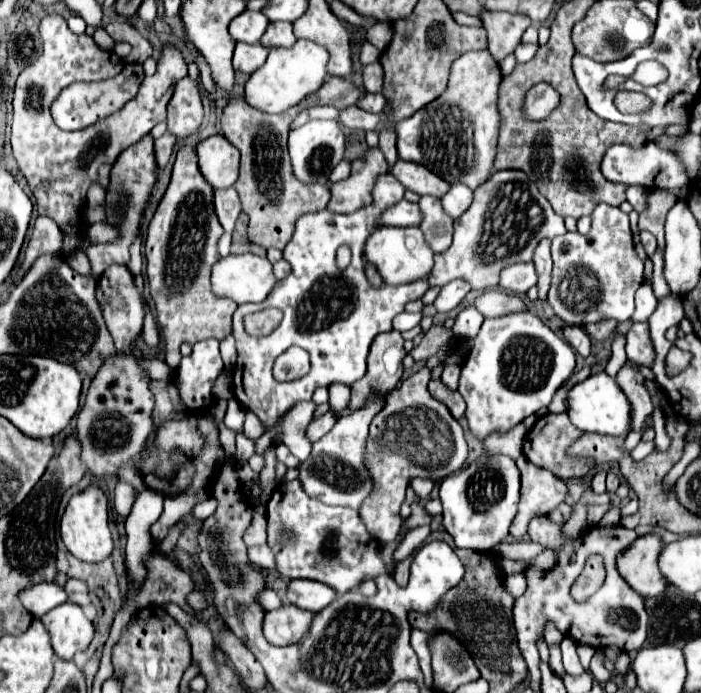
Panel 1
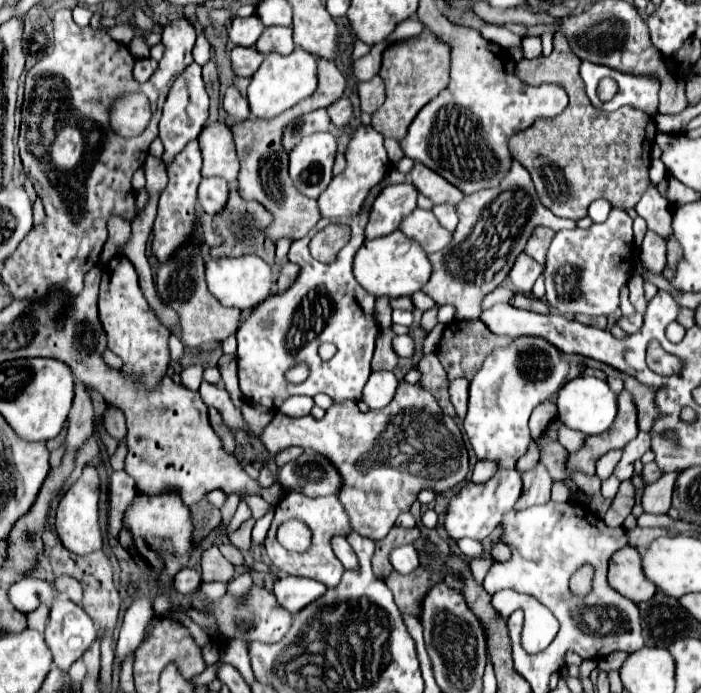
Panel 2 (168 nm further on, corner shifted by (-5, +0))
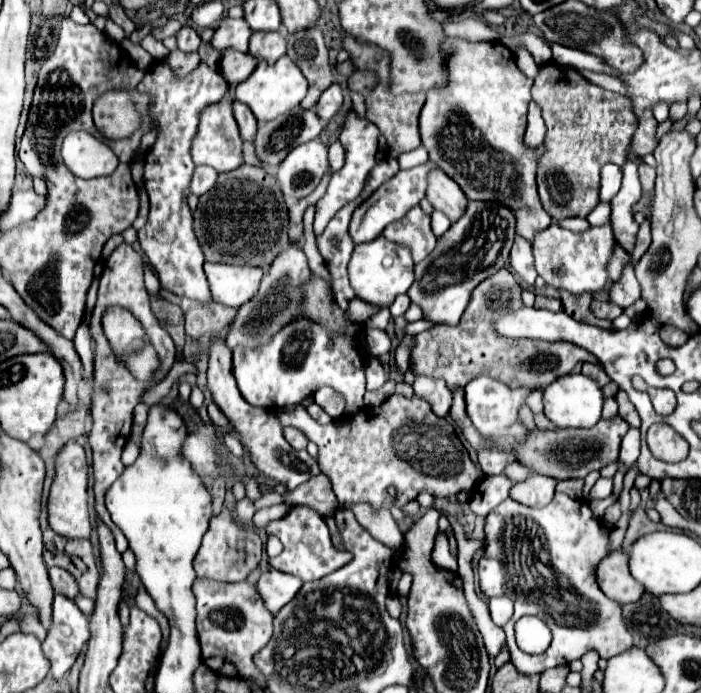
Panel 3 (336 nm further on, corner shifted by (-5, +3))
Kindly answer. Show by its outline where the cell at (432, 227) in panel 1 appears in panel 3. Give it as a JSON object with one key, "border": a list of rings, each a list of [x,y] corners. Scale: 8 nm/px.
{"border":[[[420,206],[412,208],[412,214],[406,214],[402,220],[386,226],[382,236],[408,248],[412,252],[414,264],[422,262],[436,246],[436,236],[430,230],[430,216],[426,216]]]}

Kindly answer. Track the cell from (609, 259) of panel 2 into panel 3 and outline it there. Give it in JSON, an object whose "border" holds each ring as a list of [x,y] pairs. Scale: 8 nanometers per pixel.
{"border":[[[552,222],[546,230],[540,230],[534,234],[532,240],[532,254],[534,254],[534,266],[538,276],[544,278],[548,286],[554,288],[566,288],[572,294],[582,292],[598,292],[604,290],[608,284],[608,256],[612,254],[612,244],[616,242],[610,224],[590,228],[586,232],[574,234],[566,228],[560,228],[556,222]]]}

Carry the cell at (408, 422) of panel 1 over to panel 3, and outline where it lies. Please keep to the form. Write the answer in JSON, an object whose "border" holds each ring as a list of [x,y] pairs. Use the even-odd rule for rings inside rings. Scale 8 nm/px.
{"border":[[[392,394],[386,402],[382,402],[376,408],[362,408],[358,414],[350,418],[332,420],[330,424],[322,426],[310,414],[304,410],[304,406],[288,406],[284,410],[278,410],[278,418],[282,426],[296,426],[304,430],[308,440],[318,444],[318,462],[320,470],[332,480],[336,498],[340,502],[340,508],[350,508],[356,502],[368,502],[376,510],[392,506],[402,508],[406,502],[414,500],[420,492],[428,492],[434,498],[452,498],[462,490],[472,490],[482,478],[484,472],[474,466],[474,462],[468,456],[468,450],[458,440],[454,426],[446,420],[436,416],[428,402],[420,398],[406,398],[402,394]],[[388,486],[394,486],[398,492],[398,498],[392,500],[386,492]]]}

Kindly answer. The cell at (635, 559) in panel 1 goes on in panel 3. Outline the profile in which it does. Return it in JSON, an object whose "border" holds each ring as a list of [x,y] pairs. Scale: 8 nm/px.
{"border":[[[622,550],[610,552],[596,568],[596,580],[600,590],[618,604],[630,604],[640,600],[644,586],[640,586],[628,570],[628,554]]]}

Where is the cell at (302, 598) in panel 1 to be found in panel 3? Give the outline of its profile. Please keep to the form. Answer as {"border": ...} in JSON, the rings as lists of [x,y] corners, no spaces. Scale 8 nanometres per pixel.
{"border":[[[276,570],[264,572],[260,576],[260,580],[256,582],[256,590],[258,590],[264,606],[272,614],[276,614],[282,606],[286,606],[296,596],[300,586],[302,586],[300,578],[296,578],[292,574],[276,572]]]}

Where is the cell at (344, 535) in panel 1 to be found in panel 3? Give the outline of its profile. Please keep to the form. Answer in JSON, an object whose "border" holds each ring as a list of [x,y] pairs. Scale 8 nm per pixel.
{"border":[[[292,506],[288,516],[270,522],[266,526],[266,532],[276,534],[284,544],[284,550],[276,558],[270,558],[270,566],[274,570],[298,576],[302,582],[320,580],[320,578],[328,576],[330,572],[342,568],[344,564],[348,564],[352,560],[350,552],[338,552],[332,546],[330,532],[328,532],[328,526],[324,522],[324,518],[308,506]]]}

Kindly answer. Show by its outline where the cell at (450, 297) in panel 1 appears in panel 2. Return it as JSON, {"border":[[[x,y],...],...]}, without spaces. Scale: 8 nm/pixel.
{"border":[[[434,305],[432,309],[428,309],[428,311],[422,315],[422,327],[424,327],[426,331],[430,331],[430,329],[438,323],[438,309],[440,309],[440,305]]]}

